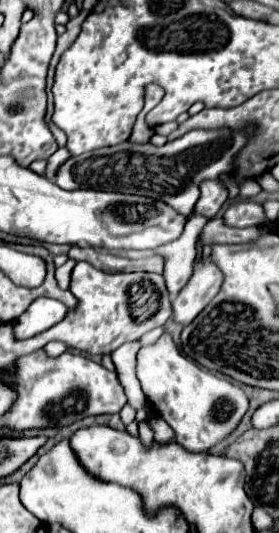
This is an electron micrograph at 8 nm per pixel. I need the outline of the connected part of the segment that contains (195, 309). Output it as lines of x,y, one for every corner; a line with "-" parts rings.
206,259
196,261
194,265
194,277
190,285
172,301
172,317
180,325
188,325
196,319
196,315
208,305
208,301
220,291
222,285
222,273
218,267

